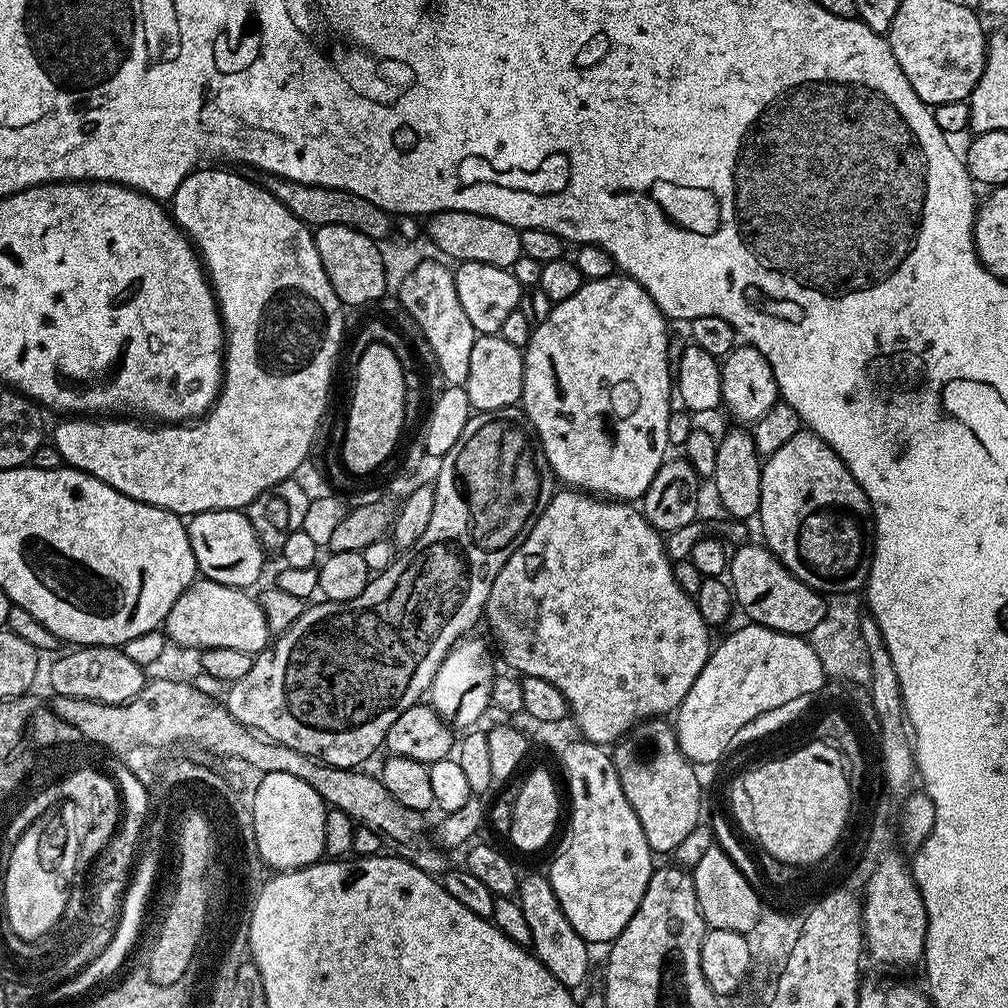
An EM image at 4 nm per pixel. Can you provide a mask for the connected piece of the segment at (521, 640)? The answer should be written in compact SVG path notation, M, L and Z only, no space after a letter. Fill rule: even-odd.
M579 490L560 491L553 495L546 510L542 510L526 542L522 542L522 546L514 550L506 566L502 566L498 578L494 578L494 586L490 586L490 598L484 604L484 616L486 624L488 620L497 642L500 643L500 652L504 655L505 662L510 667L517 668L512 670L521 677L533 676L550 682L550 686L557 688L566 698L571 719L576 719L576 724L580 727L579 735L589 740L591 744L612 746L625 732L631 732L639 721L664 718L675 713L686 698L686 694L690 694L694 678L702 674L702 666L706 666L708 661L710 625L702 618L702 614L698 614L695 599L688 596L686 590L682 590L682 586L678 586L672 569L673 561L668 559L664 549L664 536L657 532L654 526L650 526L650 522L639 507L628 502L597 498Z

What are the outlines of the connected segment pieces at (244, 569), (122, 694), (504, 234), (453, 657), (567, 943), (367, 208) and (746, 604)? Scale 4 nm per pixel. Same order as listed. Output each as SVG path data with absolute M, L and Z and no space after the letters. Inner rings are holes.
M235 508L199 512L186 524L190 546L194 550L194 558L199 575L205 580L222 582L222 586L251 589L251 584L260 580L264 572L266 553L260 547L258 538L250 526L247 515Z
M85 645L71 649L68 652L70 653L62 657L59 655L52 666L51 681L56 696L77 697L79 700L92 700L99 704L127 704L147 684L148 676L145 667L128 658L123 649L119 647Z
M450 210L449 212L433 212L427 217L426 224L428 224L428 236L432 239L433 246L441 252L439 255L449 256L444 258L452 262L477 260L486 262L490 266L510 270L514 262L524 255L520 229L506 222L498 222L498 218L470 214L462 210Z
M461 638L446 654L442 666L438 666L438 674L434 674L430 689L430 703L432 709L441 718L454 722L460 730L468 730L480 720L480 715L492 704L492 656L488 648L480 640Z
M532 872L529 876L521 875L518 880L518 899L522 906L522 914L526 914L526 922L530 925L531 951L567 988L576 990L588 976L588 952L590 946L570 926L562 906L558 902L558 894L554 894L554 886L547 875Z
M272 178L269 181L266 187L274 194L274 198L278 198L278 202L282 202L282 206L290 210L290 214L294 214L313 229L322 226L350 226L350 230L358 230L358 234L366 234L366 238L377 242L393 235L393 217L378 206L374 206L374 202L366 202L366 198L358 198L358 194L350 194L346 190L337 188L310 186L283 178Z
M744 544L737 552L731 553L727 579L730 581L730 587L735 603L742 611L748 615L747 619L754 624L761 624L775 632L785 632L791 636L807 637L814 630L814 626L818 626L818 622L822 622L822 618L826 614L828 605L825 597L814 591L810 586L806 586L792 571L775 556L767 546L756 544Z

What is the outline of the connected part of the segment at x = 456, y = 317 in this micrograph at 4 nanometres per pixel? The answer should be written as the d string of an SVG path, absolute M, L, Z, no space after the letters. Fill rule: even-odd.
M424 258L410 270L398 289L398 298L402 306L410 310L422 334L426 334L426 342L430 342L430 350L434 350L434 358L438 358L445 381L452 386L463 386L470 374L470 350L474 350L478 333L474 326L470 326L470 318L466 318L462 302L458 302L453 269L447 263L436 260Z

